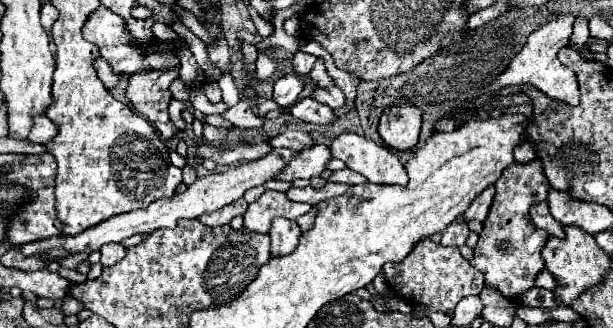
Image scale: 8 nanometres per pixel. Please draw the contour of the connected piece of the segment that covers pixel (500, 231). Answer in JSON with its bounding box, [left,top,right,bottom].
[471,158,551,298]

